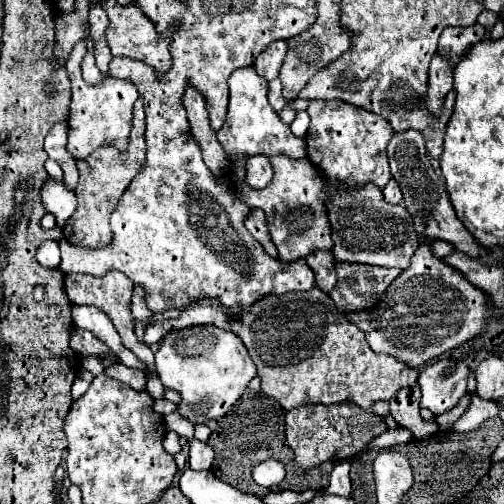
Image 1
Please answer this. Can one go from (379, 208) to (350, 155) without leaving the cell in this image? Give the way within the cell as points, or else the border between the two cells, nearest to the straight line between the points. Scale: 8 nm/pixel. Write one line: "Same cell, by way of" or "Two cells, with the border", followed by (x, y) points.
Two cells, with the border (326, 181), (331, 181), (342, 191), (355, 191), (370, 183), (382, 189)

